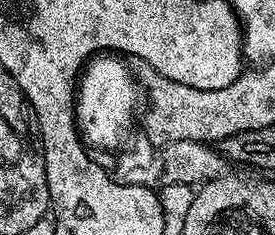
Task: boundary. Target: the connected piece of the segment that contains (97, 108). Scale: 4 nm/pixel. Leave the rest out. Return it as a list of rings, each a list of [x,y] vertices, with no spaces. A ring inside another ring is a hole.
[[[113,54],[94,57],[82,71],[75,92],[74,118],[77,133],[86,147],[96,150],[118,149],[133,120],[137,84],[128,65]],[[121,143],[121,144],[120,144]]]

